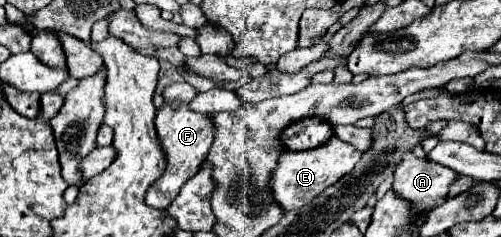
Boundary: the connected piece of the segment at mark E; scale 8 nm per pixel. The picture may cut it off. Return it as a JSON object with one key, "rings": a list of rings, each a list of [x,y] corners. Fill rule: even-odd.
{"rings":[[[332,137],[328,143],[308,149],[308,151],[286,151],[278,159],[278,167],[272,173],[270,187],[274,191],[274,199],[282,205],[286,211],[300,209],[308,205],[312,199],[316,199],[326,187],[338,183],[344,175],[348,175],[356,163],[360,161],[362,153],[350,147],[350,143],[342,143],[340,139]]]}

